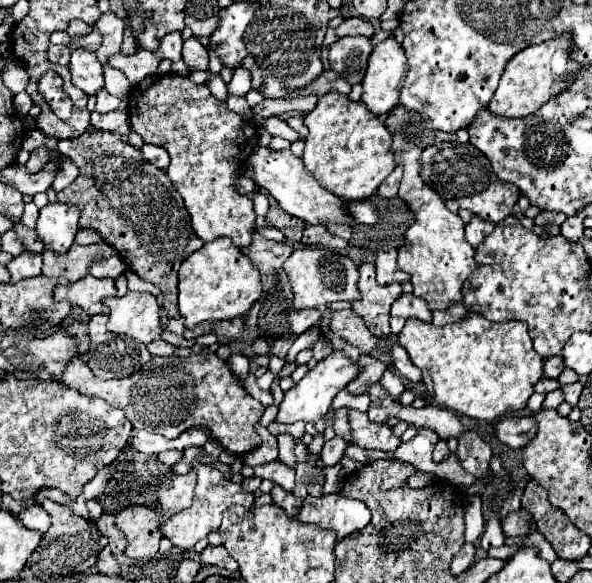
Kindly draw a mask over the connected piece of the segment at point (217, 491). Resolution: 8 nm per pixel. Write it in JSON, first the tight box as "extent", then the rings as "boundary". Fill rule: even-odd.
{"extent":[161,465,253,549],"boundary":[[[195,465],[195,473],[197,473],[197,485],[195,485],[195,499],[193,499],[193,505],[189,509],[183,509],[181,513],[169,517],[163,525],[161,525],[161,531],[167,539],[171,539],[173,545],[181,547],[181,549],[191,549],[199,539],[207,537],[211,531],[219,529],[221,525],[221,513],[237,503],[237,505],[243,505],[243,507],[251,507],[253,505],[253,495],[251,493],[245,493],[239,485],[227,481],[223,477],[223,473],[211,465]]]}

